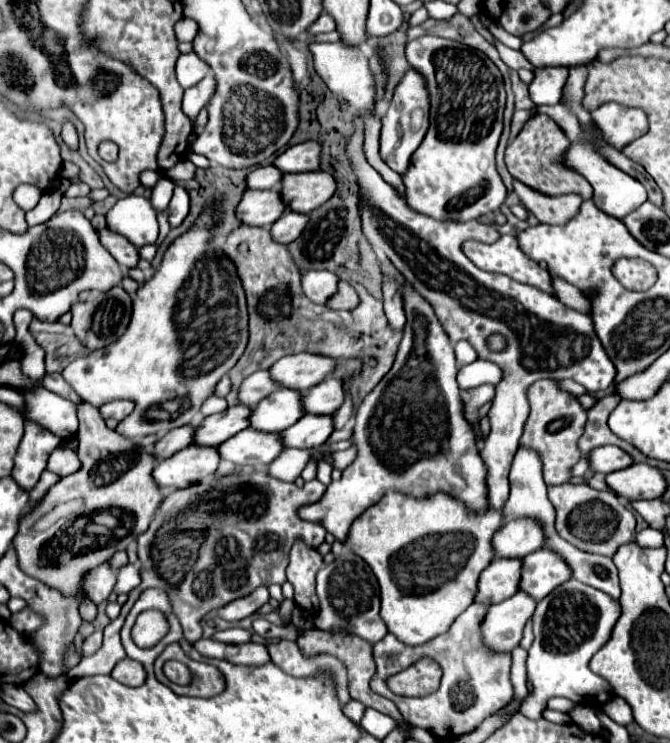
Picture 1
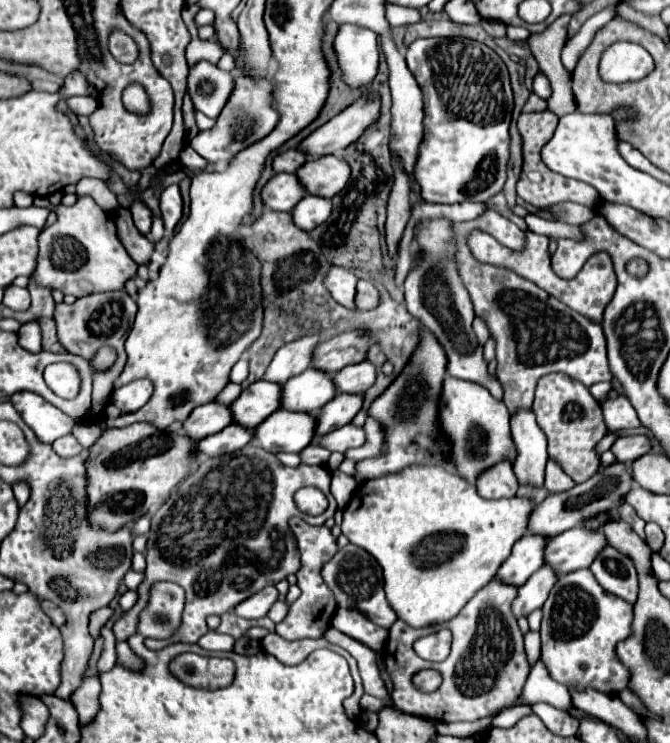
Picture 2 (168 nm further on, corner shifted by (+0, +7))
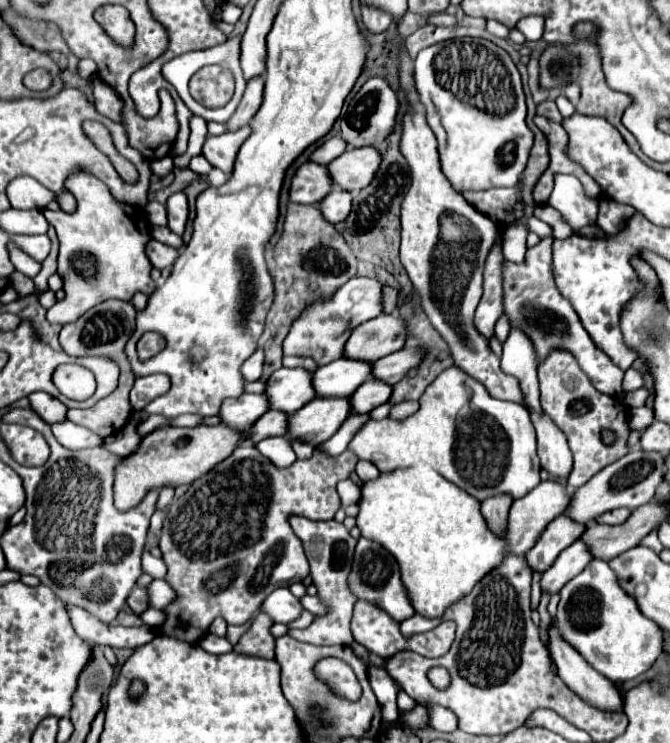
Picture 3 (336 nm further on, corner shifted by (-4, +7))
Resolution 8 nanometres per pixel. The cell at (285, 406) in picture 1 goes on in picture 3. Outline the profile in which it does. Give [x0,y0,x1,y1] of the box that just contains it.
[314,358,372,396]

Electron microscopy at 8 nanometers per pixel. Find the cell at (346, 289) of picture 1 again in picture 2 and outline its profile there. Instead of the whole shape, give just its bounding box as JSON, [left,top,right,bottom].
[354,280,378,310]

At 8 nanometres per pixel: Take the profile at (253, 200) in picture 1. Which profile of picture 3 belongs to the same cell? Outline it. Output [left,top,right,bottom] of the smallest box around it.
[290,162,334,204]

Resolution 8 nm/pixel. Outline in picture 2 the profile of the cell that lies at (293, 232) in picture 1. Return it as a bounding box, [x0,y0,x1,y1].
[290,194,332,230]

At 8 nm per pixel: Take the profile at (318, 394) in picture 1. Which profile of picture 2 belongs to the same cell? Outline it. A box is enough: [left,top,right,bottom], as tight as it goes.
[332,362,376,394]

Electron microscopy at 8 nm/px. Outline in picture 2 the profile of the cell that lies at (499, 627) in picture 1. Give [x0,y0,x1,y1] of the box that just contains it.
[512,566,556,618]

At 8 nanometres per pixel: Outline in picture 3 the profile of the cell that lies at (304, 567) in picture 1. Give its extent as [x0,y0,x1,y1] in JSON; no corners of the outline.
[288,516,358,646]

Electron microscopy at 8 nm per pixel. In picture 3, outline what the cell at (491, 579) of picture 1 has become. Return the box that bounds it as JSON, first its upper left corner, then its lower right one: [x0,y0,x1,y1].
[526,514,588,572]

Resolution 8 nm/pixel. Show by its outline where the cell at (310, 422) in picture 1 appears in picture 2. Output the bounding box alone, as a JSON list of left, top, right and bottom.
[316,394,362,436]

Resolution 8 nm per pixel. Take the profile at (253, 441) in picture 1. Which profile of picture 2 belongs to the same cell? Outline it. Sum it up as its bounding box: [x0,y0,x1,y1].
[254,410,314,452]

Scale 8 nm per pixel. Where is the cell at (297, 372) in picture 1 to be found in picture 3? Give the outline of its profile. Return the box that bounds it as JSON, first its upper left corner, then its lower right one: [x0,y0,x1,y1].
[346,314,408,362]

